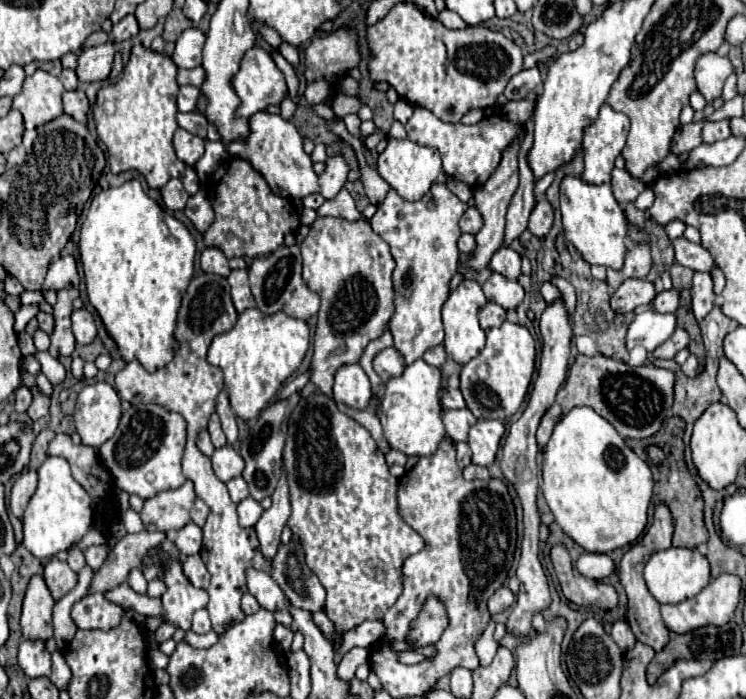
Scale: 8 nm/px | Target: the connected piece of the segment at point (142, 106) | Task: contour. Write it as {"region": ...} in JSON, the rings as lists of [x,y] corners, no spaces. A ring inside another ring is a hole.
{"region":[[[135,44],[131,58],[123,70],[123,78],[115,84],[105,84],[97,92],[93,118],[97,134],[107,146],[109,168],[113,174],[137,170],[149,188],[163,188],[171,178],[171,166],[177,160],[171,146],[173,132],[177,130],[177,66],[171,58],[157,54],[141,44]]]}

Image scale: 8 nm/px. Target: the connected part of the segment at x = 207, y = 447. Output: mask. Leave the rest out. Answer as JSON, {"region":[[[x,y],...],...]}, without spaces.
{"region":[[[203,430],[199,436],[197,436],[197,448],[205,454],[205,456],[211,456],[215,452],[213,444],[211,444],[211,436],[207,430]]]}

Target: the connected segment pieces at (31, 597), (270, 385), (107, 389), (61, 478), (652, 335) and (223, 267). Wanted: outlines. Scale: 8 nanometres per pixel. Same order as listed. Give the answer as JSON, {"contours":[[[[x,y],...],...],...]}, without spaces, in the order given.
{"contours":[[[[33,576],[23,598],[23,614],[21,614],[23,638],[49,640],[53,636],[53,624],[51,624],[53,604],[55,600],[49,594],[45,580],[41,576]]],[[[249,308],[239,314],[235,326],[229,332],[213,338],[207,360],[223,370],[233,412],[243,420],[251,420],[271,404],[281,384],[301,366],[307,348],[309,328],[303,320],[291,318],[285,312],[267,316],[257,308]]],[[[95,382],[79,392],[73,422],[83,444],[99,448],[115,434],[119,418],[121,398],[113,390],[113,386]]],[[[49,456],[37,470],[39,486],[23,514],[23,544],[37,558],[51,558],[71,544],[79,542],[93,524],[93,506],[89,494],[73,480],[65,458]]],[[[653,310],[637,312],[633,324],[627,330],[625,346],[631,350],[633,346],[645,346],[653,352],[659,344],[663,344],[675,330],[675,314],[657,314]]],[[[205,248],[203,250],[201,270],[203,272],[213,272],[213,274],[219,274],[219,276],[229,276],[229,272],[231,272],[225,254],[221,254],[221,250],[217,250],[217,248]]]]}

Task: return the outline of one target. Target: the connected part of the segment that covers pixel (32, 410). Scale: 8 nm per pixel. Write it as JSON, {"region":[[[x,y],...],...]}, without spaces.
{"region":[[[37,396],[37,398],[33,398],[27,414],[29,414],[31,420],[39,420],[41,416],[47,414],[47,410],[49,410],[49,398],[47,396]]]}

